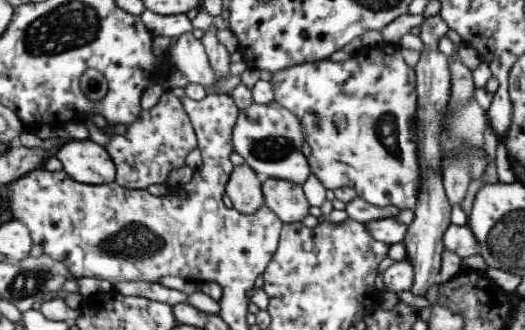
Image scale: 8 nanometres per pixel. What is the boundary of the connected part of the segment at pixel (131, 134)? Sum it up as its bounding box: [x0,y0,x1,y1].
[104,90,196,190]

